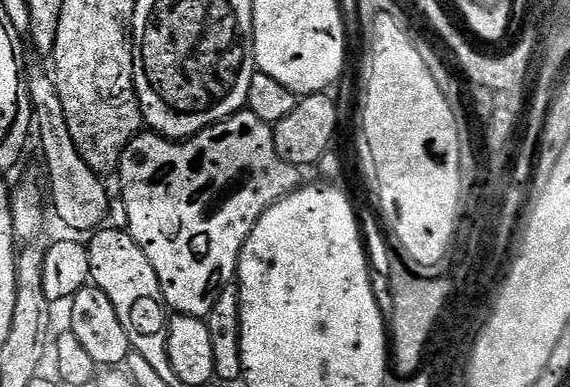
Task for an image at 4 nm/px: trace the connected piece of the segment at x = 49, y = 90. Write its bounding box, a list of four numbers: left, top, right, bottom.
[25,62,110,232]

